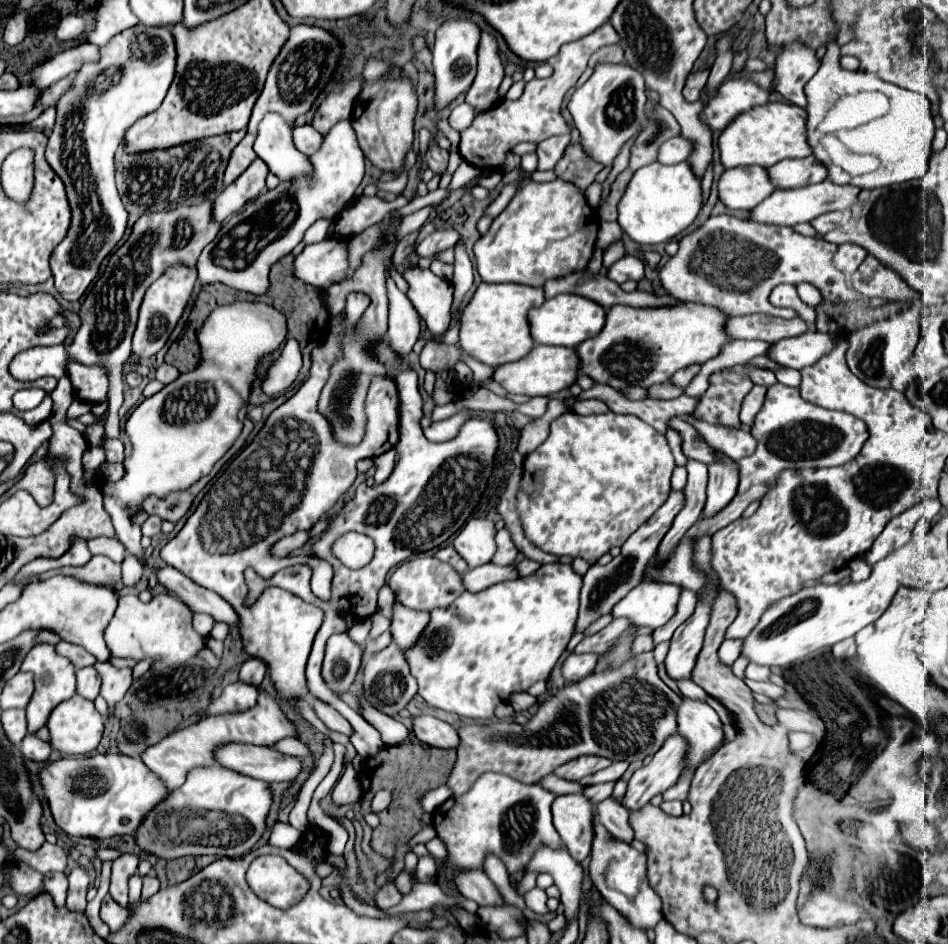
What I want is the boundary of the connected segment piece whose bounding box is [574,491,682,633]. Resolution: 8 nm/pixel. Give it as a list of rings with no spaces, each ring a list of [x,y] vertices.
[[[670,493],[670,497],[666,499],[666,503],[636,531],[630,535],[630,539],[622,545],[622,553],[618,557],[614,557],[608,565],[592,565],[588,569],[588,573],[584,575],[584,585],[582,585],[582,595],[580,595],[580,617],[576,621],[574,633],[584,633],[586,627],[590,627],[596,619],[600,619],[606,613],[612,613],[612,607],[628,593],[632,591],[636,585],[642,583],[642,575],[646,569],[646,563],[656,555],[660,541],[664,539],[664,535],[668,533],[668,529],[672,527],[672,521],[676,517],[676,513],[682,507],[682,493]]]

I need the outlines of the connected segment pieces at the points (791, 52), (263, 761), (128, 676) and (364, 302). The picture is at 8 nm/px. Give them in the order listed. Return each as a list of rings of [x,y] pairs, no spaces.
[[[790,45],[778,53],[774,73],[778,75],[778,91],[794,105],[806,107],[804,85],[816,75],[820,61],[814,51],[804,45]]]
[[[244,743],[220,747],[216,751],[216,761],[226,769],[268,783],[294,781],[304,771],[304,763],[292,755]]]
[[[96,661],[96,671],[102,677],[100,695],[108,701],[110,717],[114,717],[116,705],[124,699],[124,695],[128,693],[130,685],[132,685],[132,669],[116,669],[108,661],[106,663]]]
[[[348,293],[348,297],[346,297],[346,317],[348,317],[348,323],[350,325],[354,325],[358,319],[360,319],[360,315],[366,311],[366,307],[368,307],[368,297],[364,295],[364,293]]]

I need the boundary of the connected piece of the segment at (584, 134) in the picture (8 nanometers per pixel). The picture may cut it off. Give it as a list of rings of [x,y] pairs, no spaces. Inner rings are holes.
[[[598,65],[592,77],[574,91],[568,111],[580,131],[580,147],[596,163],[610,167],[622,145],[632,139],[646,119],[644,77],[630,65]]]

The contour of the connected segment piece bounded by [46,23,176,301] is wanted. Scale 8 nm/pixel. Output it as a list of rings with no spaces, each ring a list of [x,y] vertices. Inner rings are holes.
[[[140,23],[100,47],[100,61],[84,65],[72,89],[58,103],[56,127],[48,139],[46,159],[64,181],[72,207],[68,235],[52,253],[54,285],[66,301],[78,301],[84,295],[98,275],[102,259],[114,251],[124,235],[128,213],[114,183],[114,153],[126,129],[160,107],[172,85],[172,75],[176,75],[176,41],[172,31]]]

